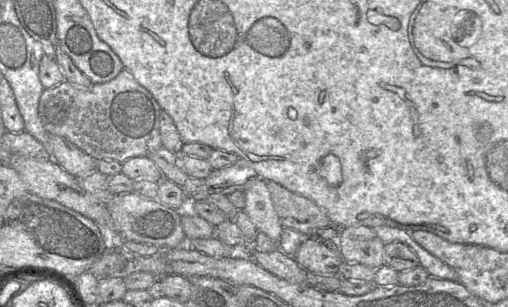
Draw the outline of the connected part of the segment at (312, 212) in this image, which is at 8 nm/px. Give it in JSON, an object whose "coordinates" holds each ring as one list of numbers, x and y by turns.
{"coordinates":[[267,181,267,188,283,228,294,229,309,237,314,230,332,225,326,212,310,199,274,181]]}

